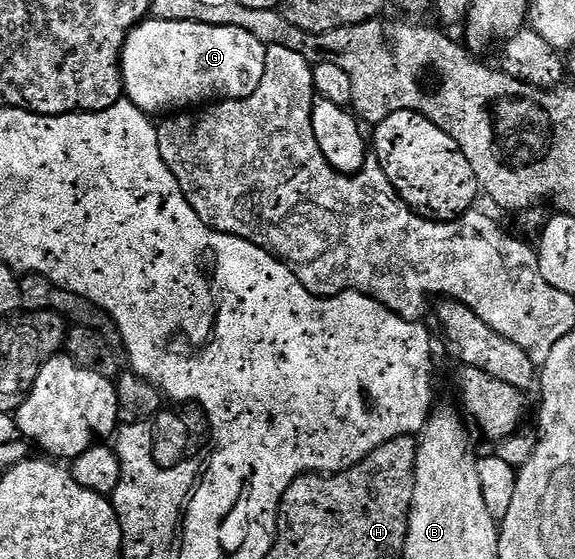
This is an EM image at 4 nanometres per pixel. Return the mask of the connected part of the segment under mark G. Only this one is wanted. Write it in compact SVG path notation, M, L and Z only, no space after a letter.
M149 17L133 28L133 32L127 37L121 58L123 91L128 102L136 103L150 116L158 117L157 115L164 116L166 113L181 113L194 105L251 97L251 93L259 89L259 81L263 81L265 76L267 45L247 29L203 25L195 21L163 21Z

